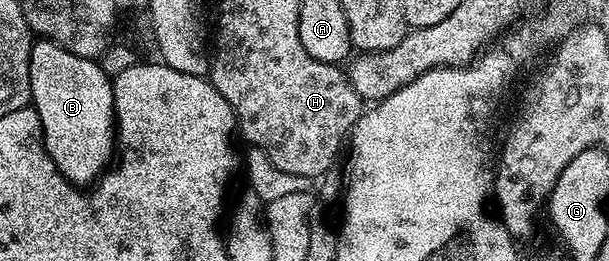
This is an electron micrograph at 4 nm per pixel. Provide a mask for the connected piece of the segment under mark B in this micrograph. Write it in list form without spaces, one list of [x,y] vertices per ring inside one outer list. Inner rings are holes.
[[[39,38],[30,45],[30,102],[40,117],[48,157],[59,173],[75,185],[93,184],[111,166],[116,151],[111,77],[98,61],[81,59],[50,39]]]

